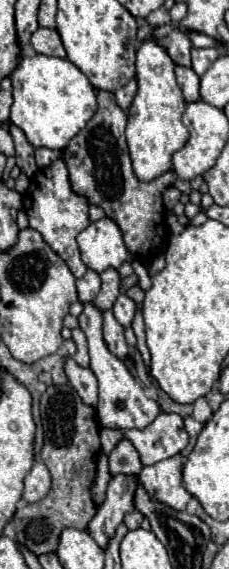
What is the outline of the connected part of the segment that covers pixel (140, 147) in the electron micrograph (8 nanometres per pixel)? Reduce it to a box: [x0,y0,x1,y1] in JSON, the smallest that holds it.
[125,38,189,182]

